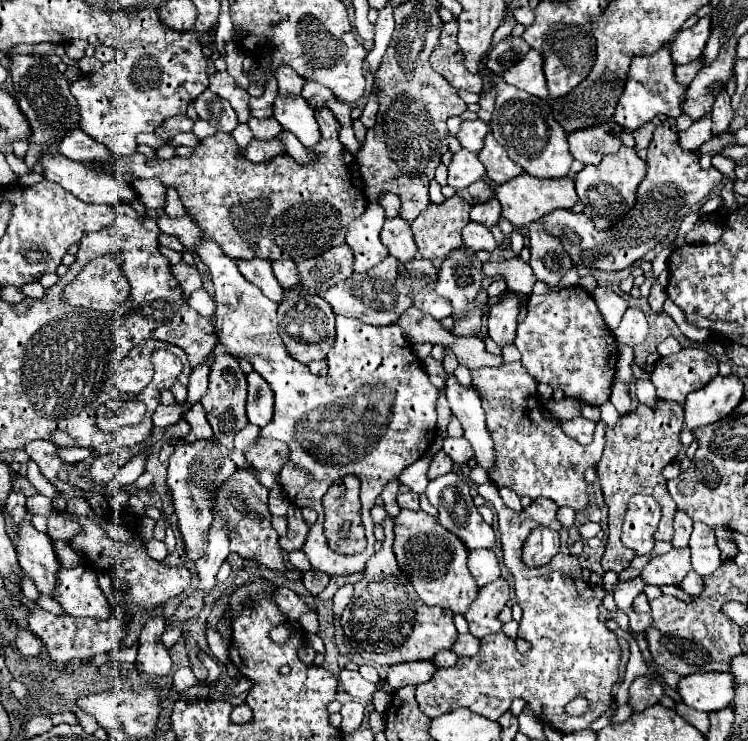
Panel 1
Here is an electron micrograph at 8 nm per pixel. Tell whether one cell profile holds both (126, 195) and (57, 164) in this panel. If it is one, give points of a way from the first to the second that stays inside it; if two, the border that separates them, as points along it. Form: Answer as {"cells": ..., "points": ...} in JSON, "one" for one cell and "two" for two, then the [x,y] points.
{"cells":"one","points":[[124,193],[108,187]]}

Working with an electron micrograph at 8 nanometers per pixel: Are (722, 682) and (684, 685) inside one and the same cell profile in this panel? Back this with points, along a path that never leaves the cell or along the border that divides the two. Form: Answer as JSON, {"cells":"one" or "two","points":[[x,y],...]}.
{"cells":"one","points":[[702,682]]}

